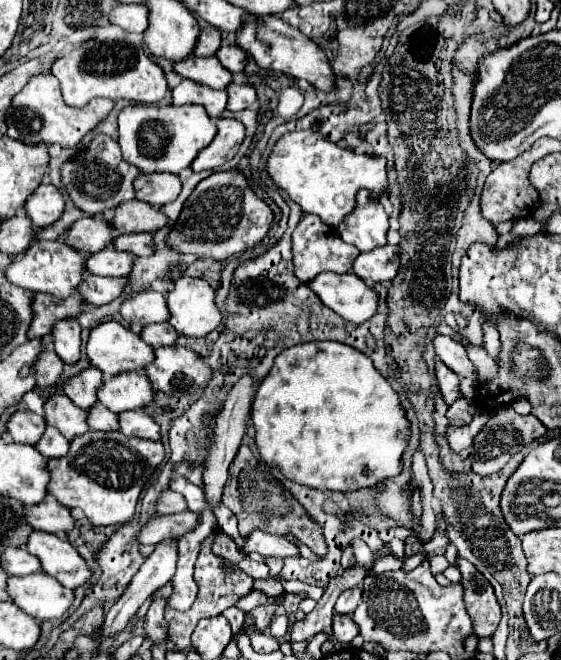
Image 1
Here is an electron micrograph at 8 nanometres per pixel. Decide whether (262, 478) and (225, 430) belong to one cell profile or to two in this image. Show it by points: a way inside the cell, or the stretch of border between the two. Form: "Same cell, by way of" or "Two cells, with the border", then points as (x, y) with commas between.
Two cells, with the border (221, 502), (221, 496), (229, 475), (230, 465), (232, 464), (232, 461), (236, 458), (239, 446), (245, 440)

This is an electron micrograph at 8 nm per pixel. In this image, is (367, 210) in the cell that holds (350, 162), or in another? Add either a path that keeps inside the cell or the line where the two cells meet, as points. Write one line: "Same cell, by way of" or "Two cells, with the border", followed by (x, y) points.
Two cells, with the border (337, 228), (353, 214), (354, 209), (357, 207), (358, 191), (368, 190), (371, 200), (379, 200)

